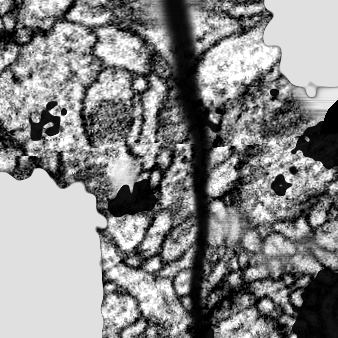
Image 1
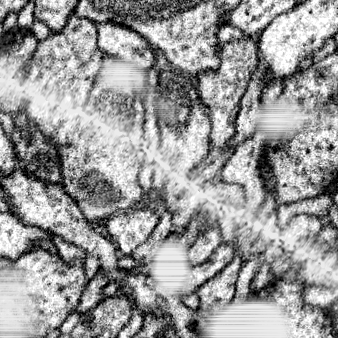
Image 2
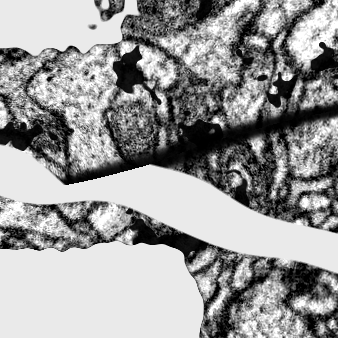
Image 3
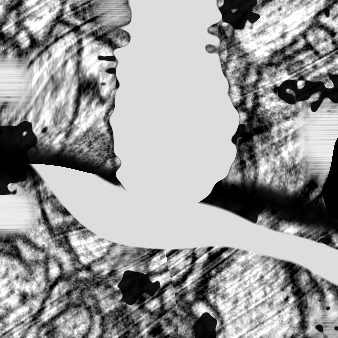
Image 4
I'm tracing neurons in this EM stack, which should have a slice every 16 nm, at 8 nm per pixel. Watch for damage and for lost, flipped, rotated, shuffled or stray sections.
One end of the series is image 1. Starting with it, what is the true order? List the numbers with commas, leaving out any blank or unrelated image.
1, 2, 4, 3

